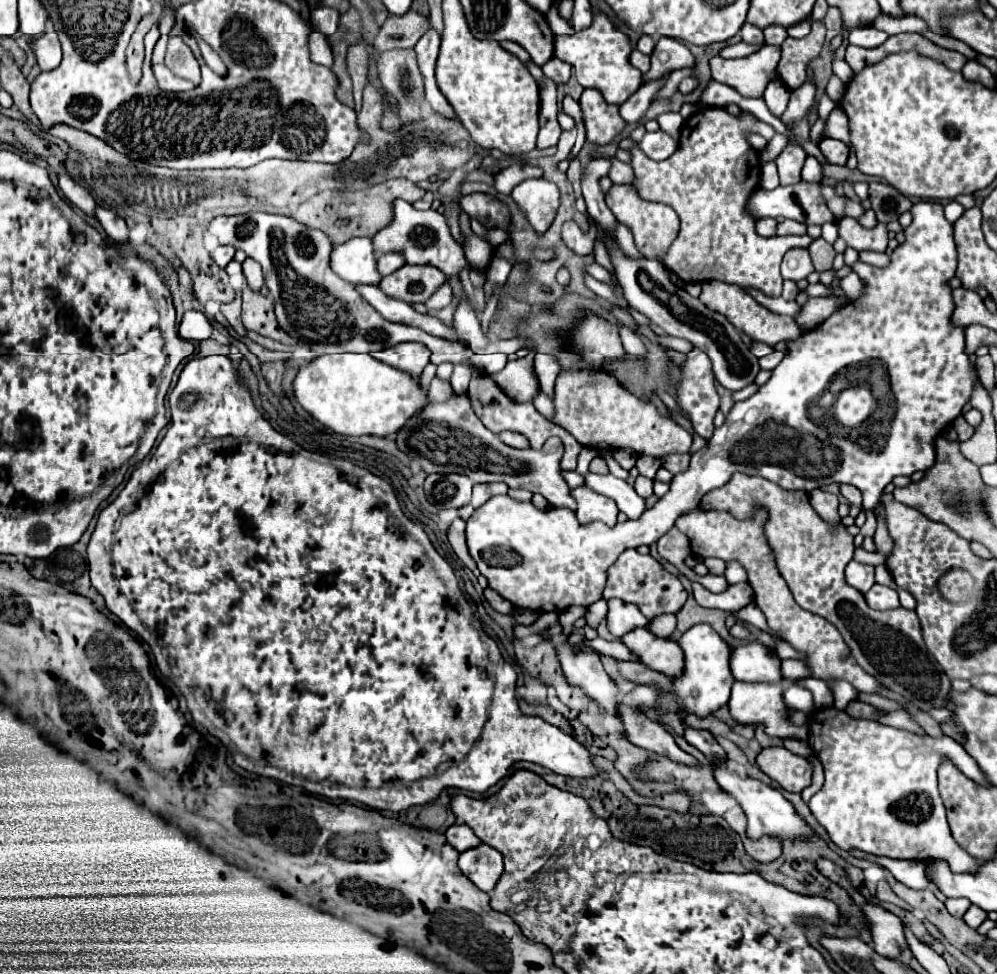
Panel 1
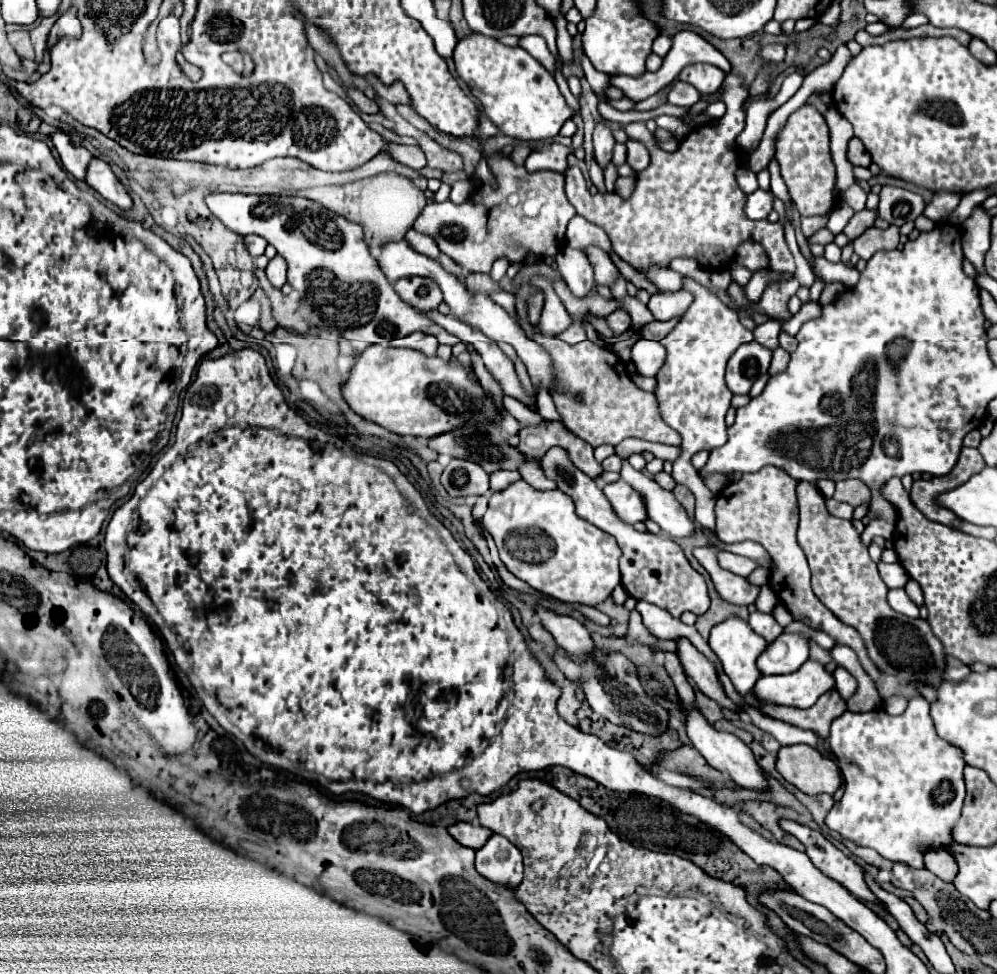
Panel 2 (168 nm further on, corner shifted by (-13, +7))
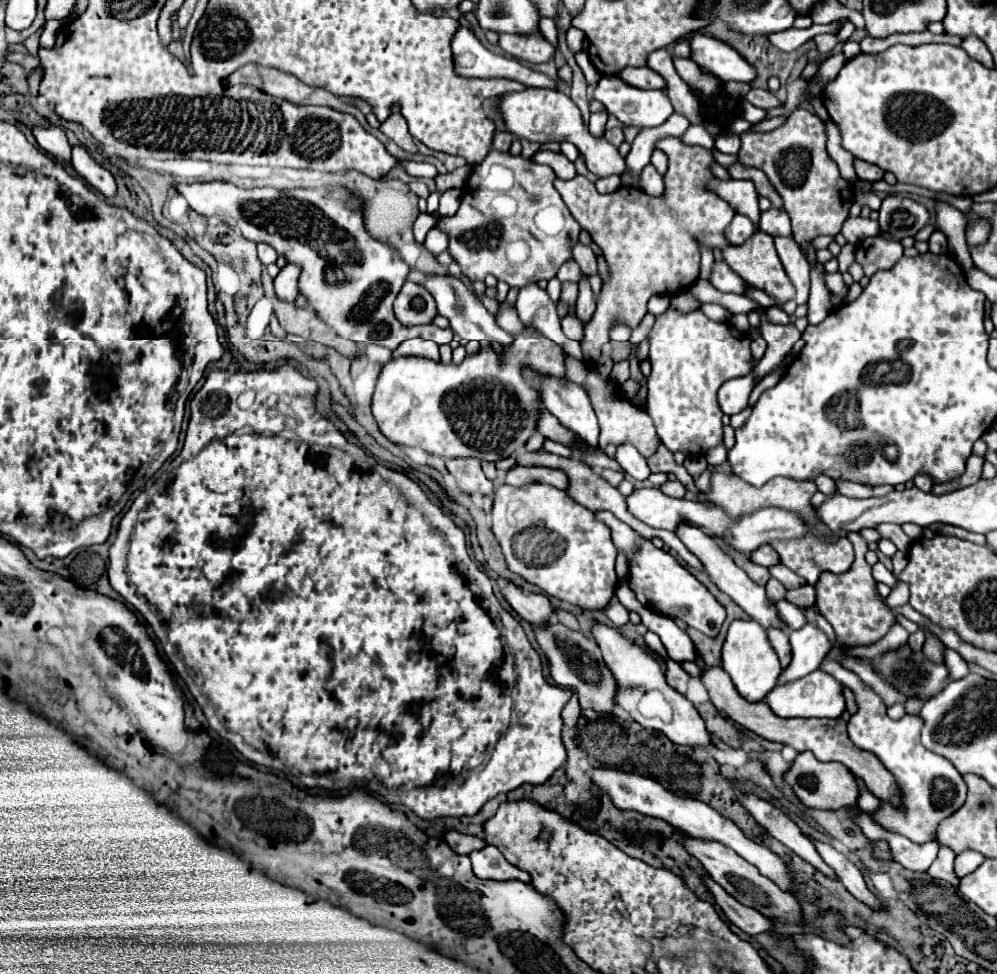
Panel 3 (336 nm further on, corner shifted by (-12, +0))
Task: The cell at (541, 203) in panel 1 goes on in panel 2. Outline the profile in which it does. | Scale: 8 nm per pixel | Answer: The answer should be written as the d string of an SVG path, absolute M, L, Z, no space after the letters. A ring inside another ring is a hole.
M500 150L490 154L486 160L498 182L496 188L490 184L480 184L478 204L474 200L466 200L464 204L454 204L450 200L442 204L426 204L422 214L416 218L414 228L434 236L440 252L448 254L468 272L490 272L492 262L498 258L506 258L510 264L518 266L526 262L528 254L534 254L538 260L548 256L554 258L564 248L566 226L576 214L564 194L564 174L550 170L528 172L524 166L516 166L510 156L504 156ZM506 236L520 238L522 248L508 248L504 244Z

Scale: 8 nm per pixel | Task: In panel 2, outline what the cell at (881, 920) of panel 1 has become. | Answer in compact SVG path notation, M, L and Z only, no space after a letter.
M780 818L778 824L780 824L780 828L784 832L796 836L804 844L808 858L812 860L812 864L820 872L824 872L828 878L840 882L846 890L854 892L854 896L878 904L878 900L874 900L874 894L866 888L862 868L854 860L844 856L820 832L816 832L816 830L812 830L808 826L802 826L802 824L794 822L794 820L786 820L786 818Z

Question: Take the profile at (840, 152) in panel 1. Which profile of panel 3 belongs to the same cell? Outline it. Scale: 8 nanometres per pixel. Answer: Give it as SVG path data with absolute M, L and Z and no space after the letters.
M855 159L855 171L859 179L865 181L881 181L883 179L883 169L879 169L873 163L863 163L863 159Z

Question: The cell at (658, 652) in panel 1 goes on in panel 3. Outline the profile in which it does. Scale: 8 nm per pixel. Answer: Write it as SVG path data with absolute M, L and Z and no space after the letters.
M703 661L697 663L701 667L701 683L705 685L707 693L709 693L709 699L711 703L717 707L719 713L731 717L735 723L739 723L741 727L757 733L759 737L767 739L767 741L777 741L777 743L783 743L783 745L789 745L797 751L811 751L819 761L837 761L837 763L843 763L851 773L859 775L869 791L879 797L881 801L891 801L891 803L899 803L899 797L897 797L897 787L895 787L895 781L893 781L893 775L881 765L881 761L873 755L873 753L867 753L867 751L861 751L859 747L855 747L851 743L851 739L847 737L847 727L843 727L843 719L781 719L779 715L773 715L771 707L761 701L761 703L749 703L745 701L737 689L733 687L729 675L721 669L721 667L709 667L705 665Z

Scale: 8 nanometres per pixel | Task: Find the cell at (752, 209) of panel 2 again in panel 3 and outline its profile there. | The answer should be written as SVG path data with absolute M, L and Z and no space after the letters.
M737 213L737 215L733 217L733 221L731 221L731 225L727 227L725 235L727 235L727 239L729 239L731 245L741 245L741 243L745 243L755 231L757 231L757 227L753 225L753 221L751 221L747 215Z

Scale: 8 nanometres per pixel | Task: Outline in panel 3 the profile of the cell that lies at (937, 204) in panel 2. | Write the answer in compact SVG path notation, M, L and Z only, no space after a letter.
M935 201L935 219L937 219L937 229L943 231L949 241L953 241L953 237L965 239L967 219L959 209L955 209L945 201Z

